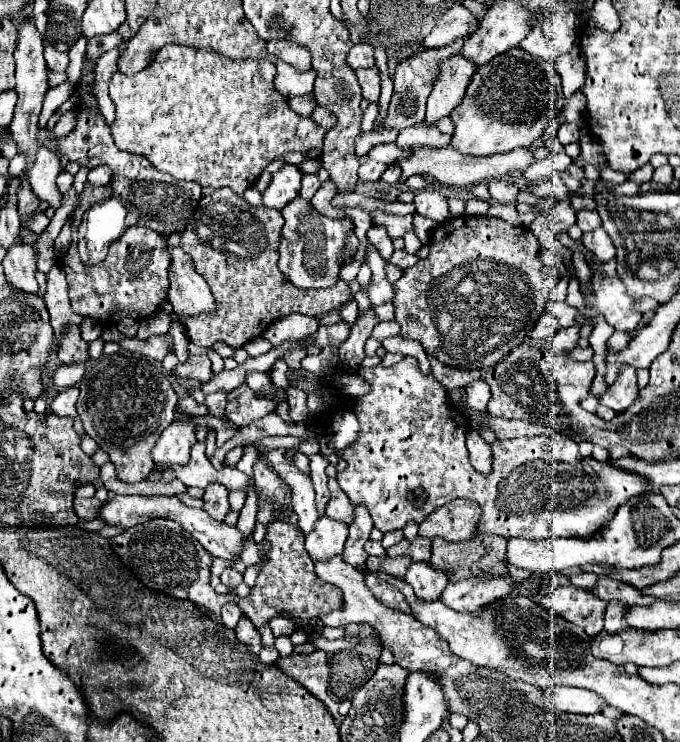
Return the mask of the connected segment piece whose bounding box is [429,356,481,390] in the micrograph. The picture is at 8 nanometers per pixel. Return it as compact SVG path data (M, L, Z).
M429 356L431 368L433 368L433 376L445 386L445 388L465 388L465 384L469 384L471 380L479 380L481 372L477 370L459 370L459 368L451 368L441 364L437 358Z

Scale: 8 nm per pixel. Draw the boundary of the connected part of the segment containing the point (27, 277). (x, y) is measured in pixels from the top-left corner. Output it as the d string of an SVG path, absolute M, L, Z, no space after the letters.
M19 238L17 244L9 248L9 252L3 258L3 270L11 286L23 292L37 292L37 280L35 280L35 268L37 264L37 252L31 246L27 238Z

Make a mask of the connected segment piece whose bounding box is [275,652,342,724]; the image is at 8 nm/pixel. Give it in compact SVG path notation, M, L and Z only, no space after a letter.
M313 652L313 654L291 654L287 658L279 658L275 664L283 674L291 676L297 680L303 688L307 688L313 696L325 702L329 712L339 724L342 719L341 714L337 712L337 702L331 699L328 688L330 666L328 658L325 658L325 652Z

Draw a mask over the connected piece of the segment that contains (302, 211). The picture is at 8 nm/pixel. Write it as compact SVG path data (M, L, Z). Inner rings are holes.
M297 196L283 210L285 226L281 234L279 246L279 266L281 272L297 286L297 288L329 288L339 280L339 254L341 240L345 240L345 232L349 232L347 218L327 218L319 214L311 202L305 202Z

